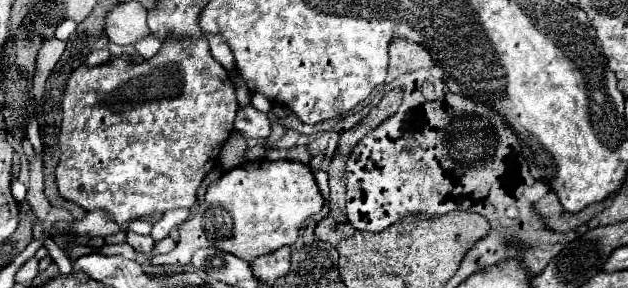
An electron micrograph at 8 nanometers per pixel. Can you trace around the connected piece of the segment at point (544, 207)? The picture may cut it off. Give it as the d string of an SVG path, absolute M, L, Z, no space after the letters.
M549 192L545 198L541 198L535 204L535 212L543 218L545 228L549 228L553 232L569 232L569 230L585 224L587 220L591 220L595 214L599 214L607 206L607 202L609 200L605 200L601 204L591 204L589 208L585 208L577 214L569 214L569 212L563 212L555 192Z

